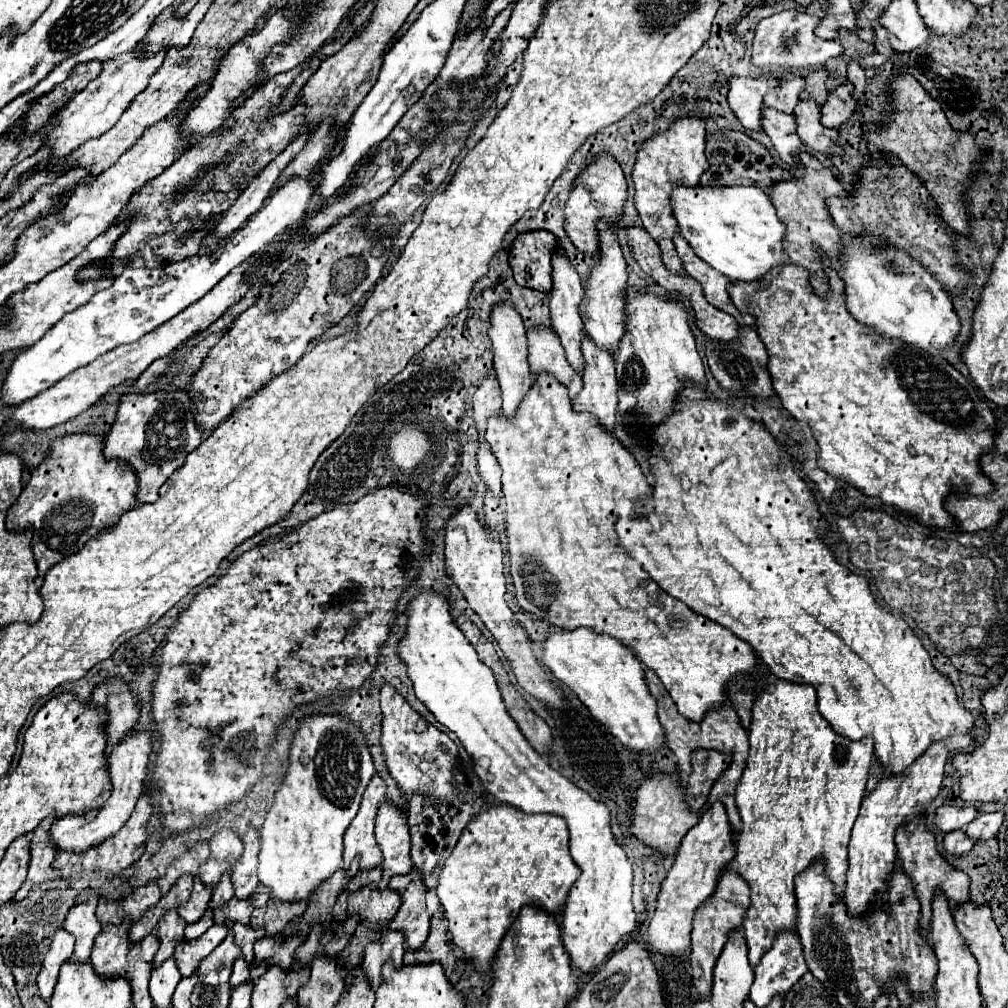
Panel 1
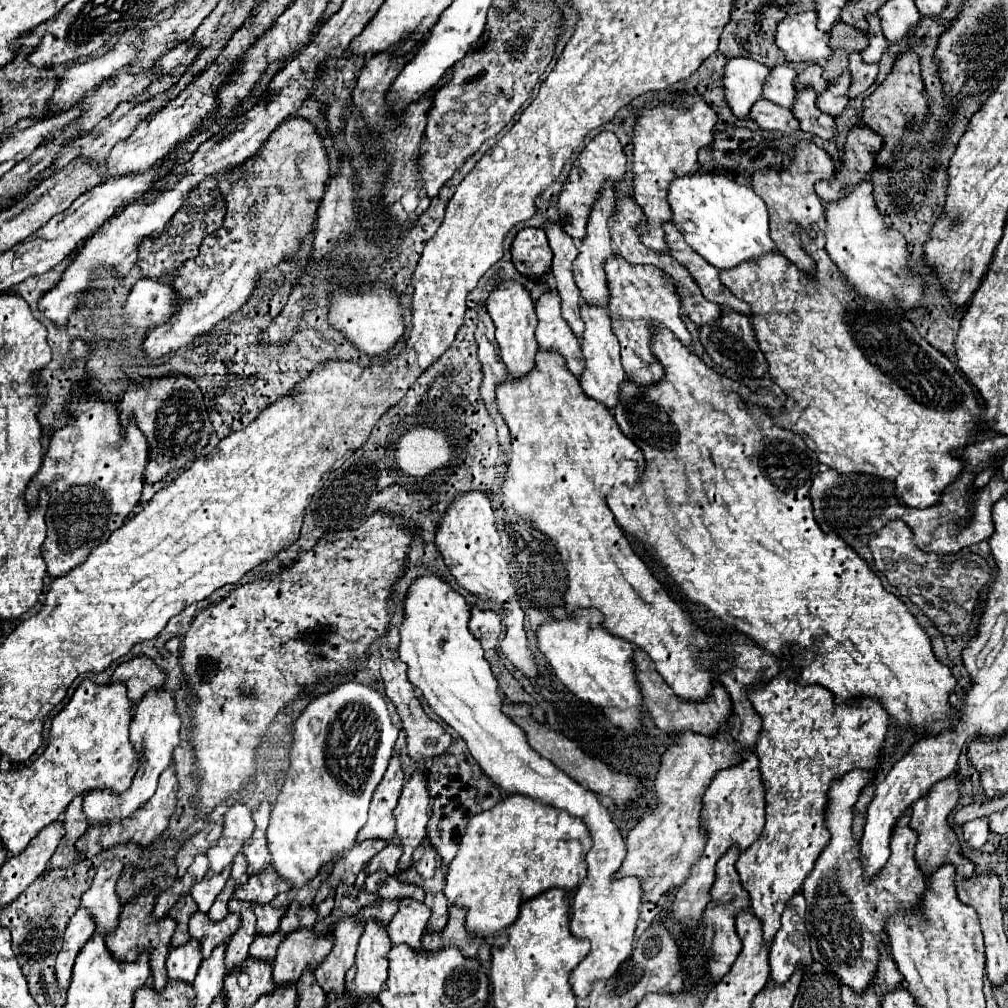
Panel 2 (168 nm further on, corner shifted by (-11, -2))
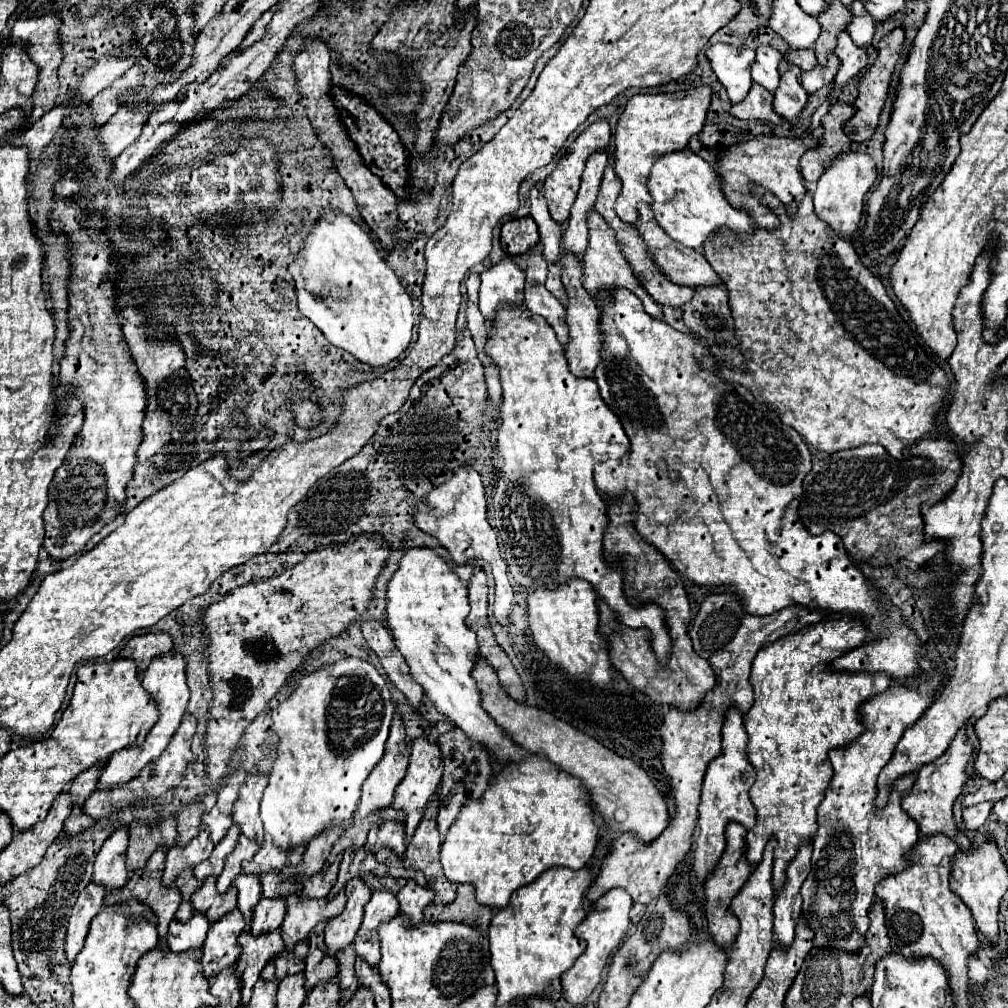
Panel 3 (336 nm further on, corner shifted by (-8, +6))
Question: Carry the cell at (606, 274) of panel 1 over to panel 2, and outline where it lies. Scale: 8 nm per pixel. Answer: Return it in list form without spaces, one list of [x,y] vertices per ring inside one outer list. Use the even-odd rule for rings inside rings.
[[[604,186],[600,190],[600,196],[594,202],[594,210],[590,210],[590,222],[586,224],[586,238],[582,240],[578,258],[574,260],[574,278],[578,282],[580,294],[584,298],[584,302],[588,304],[596,304],[596,306],[608,306],[608,282],[606,282],[606,274],[604,274],[604,262],[614,254],[612,250],[612,240],[610,240],[610,232],[608,232],[608,218],[614,212],[614,188],[612,186]]]

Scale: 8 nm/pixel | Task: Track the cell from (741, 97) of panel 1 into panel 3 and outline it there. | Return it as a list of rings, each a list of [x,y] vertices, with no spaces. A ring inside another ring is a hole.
[[[715,44],[707,50],[707,58],[719,82],[725,86],[729,100],[733,104],[741,102],[753,84],[751,66],[755,62],[755,50]]]

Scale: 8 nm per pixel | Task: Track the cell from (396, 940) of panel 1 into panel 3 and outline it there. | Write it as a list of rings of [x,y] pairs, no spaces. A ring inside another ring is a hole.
[[[407,882],[403,890],[397,894],[399,900],[399,914],[405,916],[413,926],[423,920],[423,910],[433,902],[433,890],[421,888],[415,882]]]

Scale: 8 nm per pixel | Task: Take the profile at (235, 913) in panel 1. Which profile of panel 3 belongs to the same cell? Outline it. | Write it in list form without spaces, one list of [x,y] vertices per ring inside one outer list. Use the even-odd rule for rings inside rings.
[[[263,844],[251,862],[243,862],[243,874],[261,874],[269,870],[281,870],[287,866],[287,854],[275,850],[271,844]]]

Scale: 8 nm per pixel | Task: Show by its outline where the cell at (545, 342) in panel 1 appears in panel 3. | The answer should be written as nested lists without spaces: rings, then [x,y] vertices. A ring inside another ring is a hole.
[[[533,250],[529,256],[529,266],[525,270],[525,306],[533,312],[543,316],[549,326],[555,330],[557,340],[567,346],[569,330],[565,320],[565,306],[545,288],[547,280],[547,262],[539,250]]]

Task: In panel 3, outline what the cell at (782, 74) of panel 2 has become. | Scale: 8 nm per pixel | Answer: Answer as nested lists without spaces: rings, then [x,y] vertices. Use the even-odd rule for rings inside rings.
[[[761,46],[757,48],[757,58],[755,58],[755,64],[753,64],[753,82],[761,84],[767,92],[775,94],[775,90],[779,88],[779,80],[781,80],[781,74],[779,74],[779,62],[783,60],[783,56],[771,48],[771,46]]]

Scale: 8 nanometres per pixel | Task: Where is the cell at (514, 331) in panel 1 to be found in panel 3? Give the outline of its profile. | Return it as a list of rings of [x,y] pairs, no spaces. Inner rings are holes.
[[[505,258],[481,274],[479,310],[483,318],[493,324],[499,306],[523,306],[525,274],[519,266]]]

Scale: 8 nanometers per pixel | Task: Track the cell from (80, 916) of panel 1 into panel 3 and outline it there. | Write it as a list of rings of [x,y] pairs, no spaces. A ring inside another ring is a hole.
[[[127,828],[115,830],[103,844],[93,866],[93,884],[103,886],[107,892],[115,892],[127,882],[125,850],[127,850]]]

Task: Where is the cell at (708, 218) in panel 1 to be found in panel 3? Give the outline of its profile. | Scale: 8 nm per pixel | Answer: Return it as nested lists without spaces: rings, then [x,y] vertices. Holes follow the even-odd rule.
[[[681,150],[681,152],[673,152],[673,154],[667,154],[663,158],[659,158],[659,162],[655,162],[651,174],[649,174],[649,192],[653,196],[653,212],[655,212],[655,218],[657,222],[663,226],[663,230],[673,238],[677,240],[679,244],[687,246],[687,248],[693,248],[693,250],[701,250],[703,244],[719,230],[723,228],[729,228],[735,236],[737,236],[737,242],[745,242],[749,240],[753,234],[755,234],[755,220],[753,216],[745,210],[745,208],[735,208],[729,204],[725,192],[723,192],[723,178],[719,176],[719,172],[713,170],[713,166],[709,162],[705,162],[701,156],[693,154],[691,150]]]

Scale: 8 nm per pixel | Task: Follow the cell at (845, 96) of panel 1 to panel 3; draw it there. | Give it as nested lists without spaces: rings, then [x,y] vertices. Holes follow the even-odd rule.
[[[829,54],[827,66],[817,66],[811,72],[801,72],[799,82],[809,94],[815,94],[815,92],[819,92],[821,88],[825,88],[833,82],[835,74],[839,72],[839,66],[841,66],[841,60],[835,54]]]

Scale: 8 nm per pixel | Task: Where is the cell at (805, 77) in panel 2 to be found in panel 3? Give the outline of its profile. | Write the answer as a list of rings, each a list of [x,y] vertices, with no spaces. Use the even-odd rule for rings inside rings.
[[[789,50],[787,52],[787,60],[795,66],[799,66],[801,70],[813,70],[817,66],[817,60],[815,60],[815,52],[813,50]]]

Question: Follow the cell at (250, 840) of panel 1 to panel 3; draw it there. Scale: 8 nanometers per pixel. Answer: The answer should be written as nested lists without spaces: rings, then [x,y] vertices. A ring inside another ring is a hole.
[[[251,772],[243,784],[239,802],[235,802],[235,810],[233,810],[233,824],[239,826],[241,834],[247,834],[247,838],[255,840],[257,844],[265,842],[263,824],[259,818],[259,802],[265,786],[267,786],[267,778],[259,776],[257,772]]]

